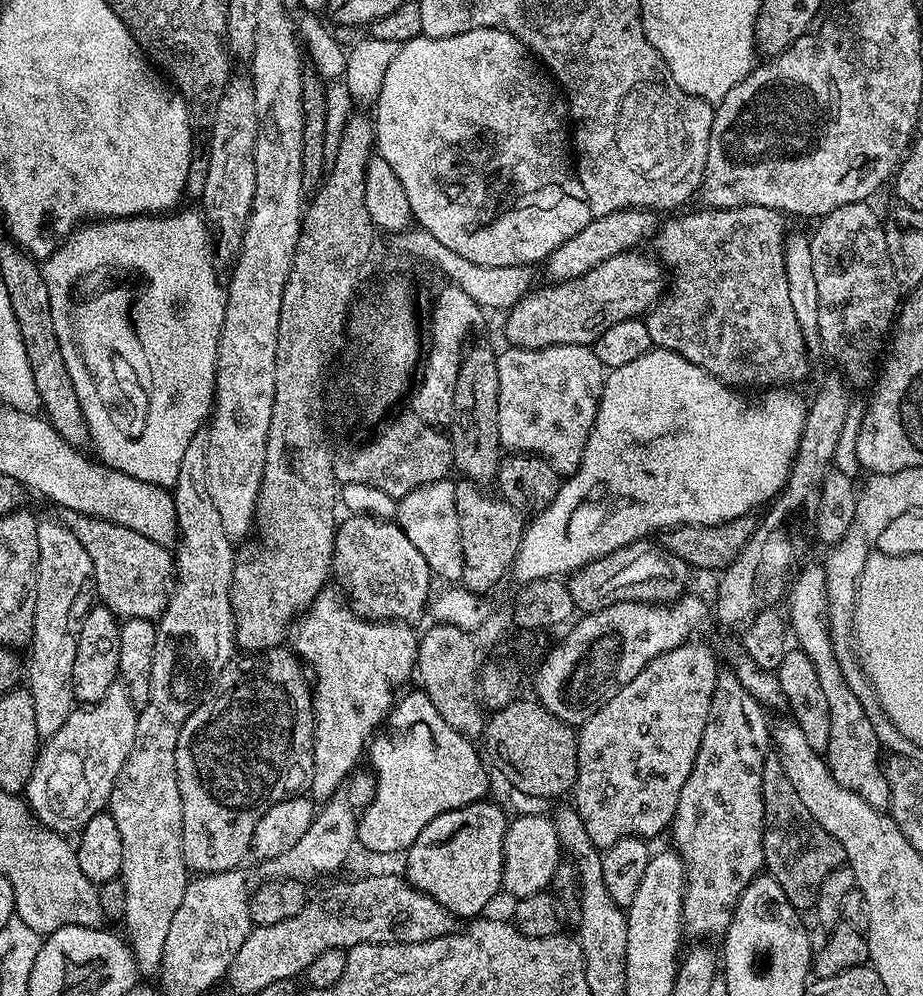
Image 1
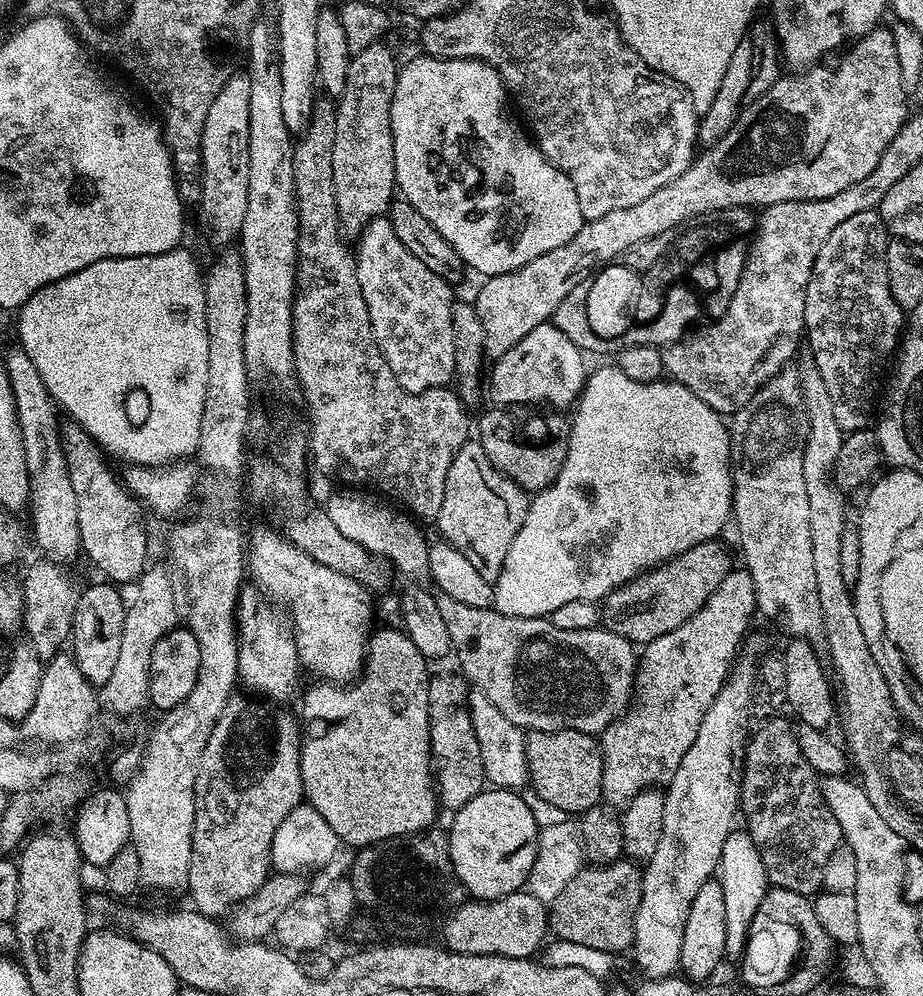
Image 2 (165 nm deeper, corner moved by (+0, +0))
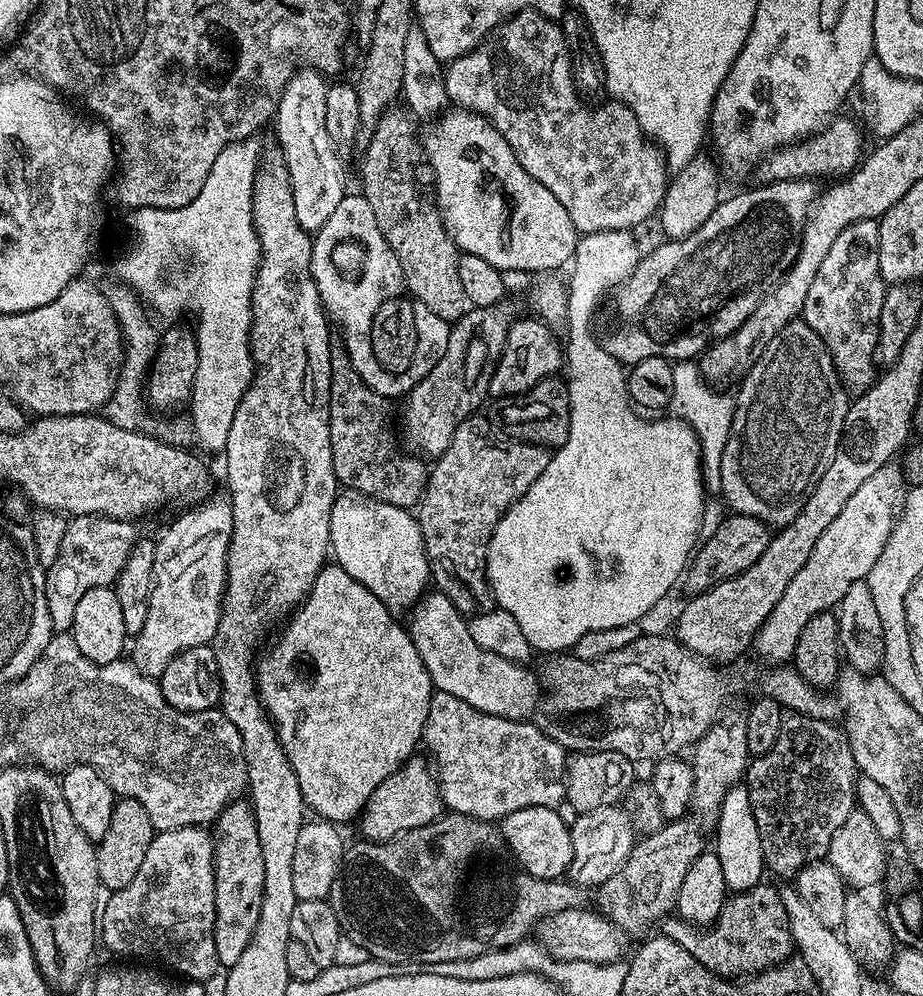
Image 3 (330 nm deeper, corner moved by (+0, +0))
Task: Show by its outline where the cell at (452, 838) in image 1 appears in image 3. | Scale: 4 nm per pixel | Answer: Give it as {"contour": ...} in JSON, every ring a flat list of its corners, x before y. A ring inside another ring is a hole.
{"contour":[[530,806,526,810,514,810,509,816,499,821,500,837,507,844,511,859,523,871,530,873,534,878,543,880,558,880,567,873,572,861,572,829,569,821,559,816,556,808,546,806]]}

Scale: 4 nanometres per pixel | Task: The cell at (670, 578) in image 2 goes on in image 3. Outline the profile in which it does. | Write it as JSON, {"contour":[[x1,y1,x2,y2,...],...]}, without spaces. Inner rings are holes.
{"contour":[[728,514,728,517,713,530,712,537,708,541,705,539,691,557,686,569,689,593,707,592,713,584,720,584,723,580,742,574,744,570,750,570,750,566,754,566,754,562,762,558,772,538,773,533,769,525,764,524,758,518]]}

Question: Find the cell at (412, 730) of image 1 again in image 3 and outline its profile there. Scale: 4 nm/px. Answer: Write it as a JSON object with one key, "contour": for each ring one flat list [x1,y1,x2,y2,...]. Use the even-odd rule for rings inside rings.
{"contour":[[335,562,325,563,324,569,314,578,312,589,303,604,292,613,290,619,279,629,280,637,272,644,272,649,264,657,257,659,254,664,256,673,256,691,260,694,260,703,264,705,269,717,274,721,276,735,280,737,280,749,286,754,286,758,294,774,298,778,298,786,302,790,302,798,309,809,317,812,319,819,331,822,337,826,344,826,347,820,355,821,364,811,366,802,374,790,390,774,403,768,409,760,413,759,412,752,421,743,424,727,426,726,426,714,430,710,430,702,434,695,432,679,426,666,422,666,422,658,418,658,418,650,414,646,412,636,407,627,399,624,394,612,375,597,364,585,354,580,346,570]]}

